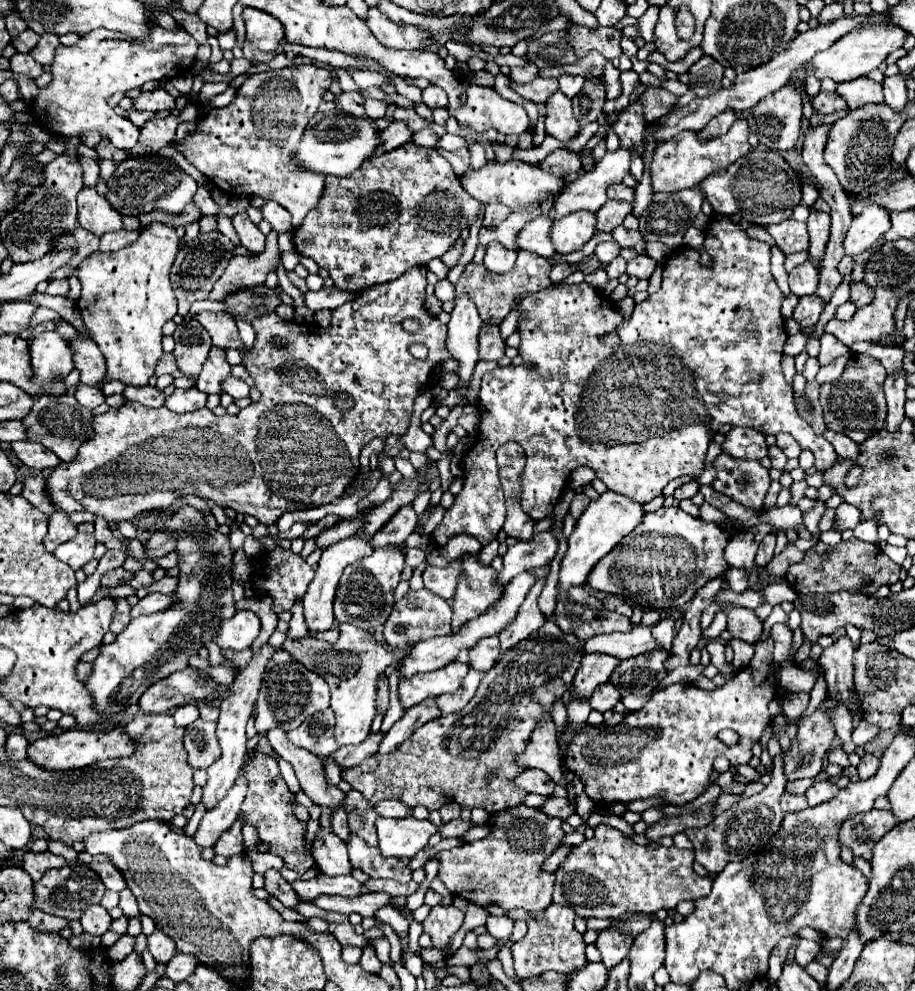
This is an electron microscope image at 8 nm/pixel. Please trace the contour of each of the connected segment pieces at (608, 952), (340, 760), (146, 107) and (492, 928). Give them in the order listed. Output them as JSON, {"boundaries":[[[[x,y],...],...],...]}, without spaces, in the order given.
{"boundaries":[[[[602,931],[596,939],[596,949],[602,955],[602,963],[606,969],[618,965],[618,961],[622,961],[628,951],[630,951],[632,939],[620,935],[618,931]]],[[[382,733],[370,735],[370,737],[368,737],[368,741],[364,741],[362,745],[340,747],[340,749],[338,749],[338,751],[334,751],[332,755],[328,755],[326,759],[336,761],[340,769],[352,769],[352,767],[360,765],[360,761],[364,761],[366,757],[370,757],[372,753],[376,753],[380,739],[382,739]]],[[[154,89],[154,91],[144,91],[134,99],[134,107],[140,111],[150,111],[150,113],[158,113],[158,111],[172,111],[174,109],[174,97],[164,91],[164,89]]],[[[490,917],[486,923],[486,929],[492,937],[510,937],[512,935],[512,919],[510,917]]]]}

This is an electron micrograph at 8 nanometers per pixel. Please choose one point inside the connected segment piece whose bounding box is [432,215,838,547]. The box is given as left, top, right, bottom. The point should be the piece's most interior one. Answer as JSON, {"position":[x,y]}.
{"position":[705,350]}

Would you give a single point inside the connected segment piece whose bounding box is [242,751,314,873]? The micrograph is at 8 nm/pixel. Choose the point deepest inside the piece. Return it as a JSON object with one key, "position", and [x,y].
{"position":[268,804]}

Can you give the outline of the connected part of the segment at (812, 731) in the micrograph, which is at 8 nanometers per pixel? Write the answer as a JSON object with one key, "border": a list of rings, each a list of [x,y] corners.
{"border":[[[818,707],[814,715],[798,725],[798,735],[792,739],[792,749],[784,753],[786,779],[816,777],[822,771],[822,761],[834,743],[834,725]]]}

